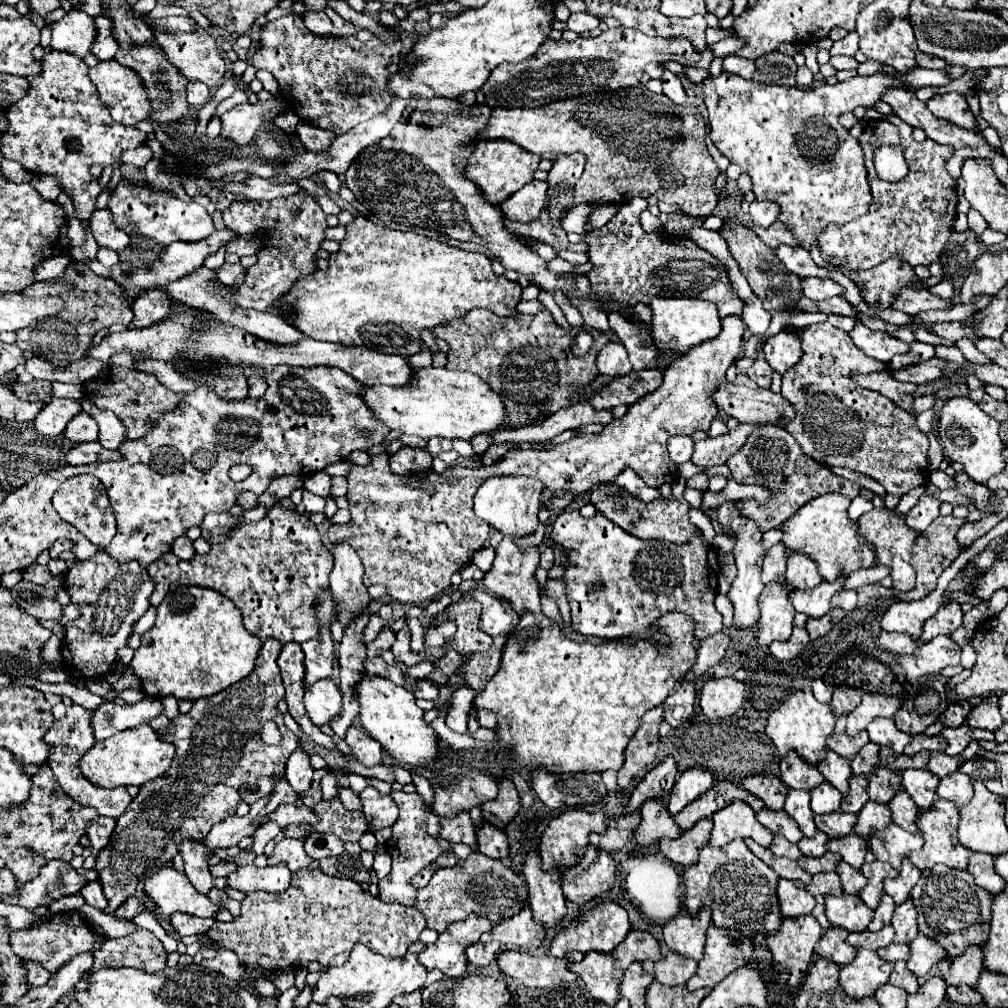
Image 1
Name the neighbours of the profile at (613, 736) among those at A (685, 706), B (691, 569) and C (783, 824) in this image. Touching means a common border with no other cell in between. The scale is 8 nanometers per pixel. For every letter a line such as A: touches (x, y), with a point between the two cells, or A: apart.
A: touches (672, 691)
B: touches (657, 629)
C: apart

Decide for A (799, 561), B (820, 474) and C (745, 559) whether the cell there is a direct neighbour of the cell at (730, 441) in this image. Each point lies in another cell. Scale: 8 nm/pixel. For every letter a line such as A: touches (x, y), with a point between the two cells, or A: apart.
A: apart
B: touches (743, 443)
C: apart

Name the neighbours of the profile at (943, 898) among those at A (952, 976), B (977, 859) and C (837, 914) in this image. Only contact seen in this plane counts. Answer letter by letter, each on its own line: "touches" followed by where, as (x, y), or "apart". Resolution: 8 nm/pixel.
A: touches (963, 950)
B: touches (978, 884)
C: apart

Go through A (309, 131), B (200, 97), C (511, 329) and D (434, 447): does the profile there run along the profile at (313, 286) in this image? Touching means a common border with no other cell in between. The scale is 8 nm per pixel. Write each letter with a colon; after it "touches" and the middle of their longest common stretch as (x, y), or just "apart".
A: apart
B: apart
C: touches (471, 311)
D: apart

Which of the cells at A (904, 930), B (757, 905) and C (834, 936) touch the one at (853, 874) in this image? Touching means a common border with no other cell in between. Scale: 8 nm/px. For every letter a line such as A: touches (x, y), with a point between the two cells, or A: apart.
A: apart
B: apart
C: apart

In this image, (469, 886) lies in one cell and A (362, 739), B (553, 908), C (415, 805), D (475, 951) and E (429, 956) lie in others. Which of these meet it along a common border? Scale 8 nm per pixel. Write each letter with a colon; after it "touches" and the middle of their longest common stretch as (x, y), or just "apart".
A: apart
B: touches (526, 886)
C: touches (415, 896)
D: apart
E: touches (466, 917)

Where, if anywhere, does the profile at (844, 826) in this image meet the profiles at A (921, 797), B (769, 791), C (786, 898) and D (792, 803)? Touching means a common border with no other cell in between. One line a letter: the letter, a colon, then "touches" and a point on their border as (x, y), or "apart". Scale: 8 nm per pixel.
A: apart
B: apart
C: apart
D: touches (814, 822)

